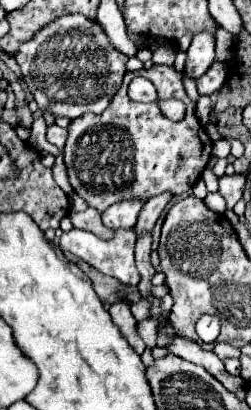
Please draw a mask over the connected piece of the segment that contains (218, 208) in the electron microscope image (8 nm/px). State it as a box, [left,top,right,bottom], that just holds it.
[204,192,227,214]

